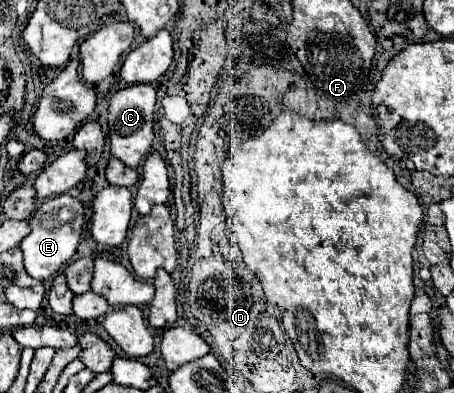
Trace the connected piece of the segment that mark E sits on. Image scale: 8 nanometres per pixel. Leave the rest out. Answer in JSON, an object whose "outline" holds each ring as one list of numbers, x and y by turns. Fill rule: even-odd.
{"outline":[[60,194,44,200,40,208,34,212,34,216,30,218,32,232,20,242,20,248,24,252,26,272,36,280,46,280,56,276,60,268,68,264,70,258,74,256,82,234,82,224,84,224,84,208,70,194]]}

